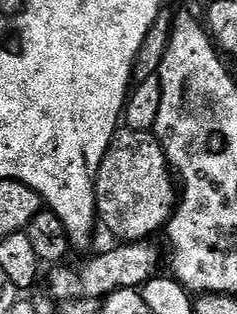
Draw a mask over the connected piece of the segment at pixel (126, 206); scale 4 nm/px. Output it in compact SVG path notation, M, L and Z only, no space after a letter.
M119 130L114 133L110 149L100 162L96 178L96 206L101 227L106 227L112 235L122 242L146 242L153 232L161 233L174 214L176 207L176 180L172 175L170 163L166 161L164 150L150 132L131 132Z

